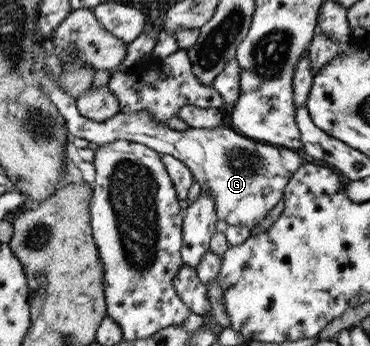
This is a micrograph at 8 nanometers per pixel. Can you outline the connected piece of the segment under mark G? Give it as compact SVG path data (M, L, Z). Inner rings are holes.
M40 47L36 58L31 65L31 72L36 78L41 93L58 109L62 118L66 120L64 126L72 139L79 137L89 143L102 145L115 139L130 140L141 143L156 153L171 155L179 159L190 171L193 179L200 185L200 189L208 190L214 200L216 219L222 219L227 225L244 226L249 230L258 224L272 206L281 200L282 190L290 176L300 167L304 161L296 150L276 147L268 143L258 143L238 134L229 124L216 128L186 128L182 131L174 131L162 122L154 120L150 114L144 111L130 113L118 112L110 121L94 122L83 118L75 107L75 99L68 96L60 86L58 79L51 79L44 71L46 57Z

